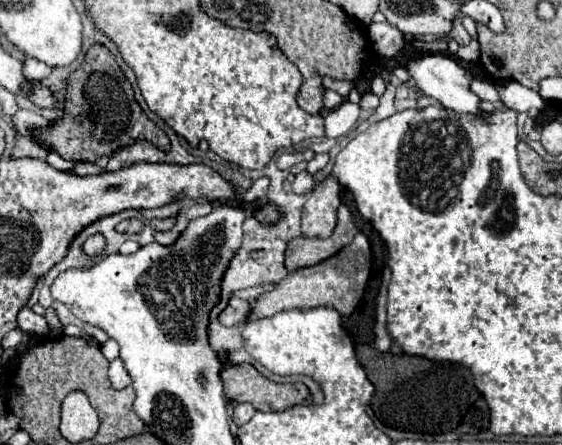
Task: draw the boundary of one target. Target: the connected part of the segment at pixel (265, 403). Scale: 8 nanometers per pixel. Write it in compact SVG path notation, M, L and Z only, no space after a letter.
M227 365L223 367L223 383L225 383L225 395L231 401L237 403L251 403L257 411L285 411L295 405L311 405L313 395L303 383L273 383L267 377L263 377L253 365Z

